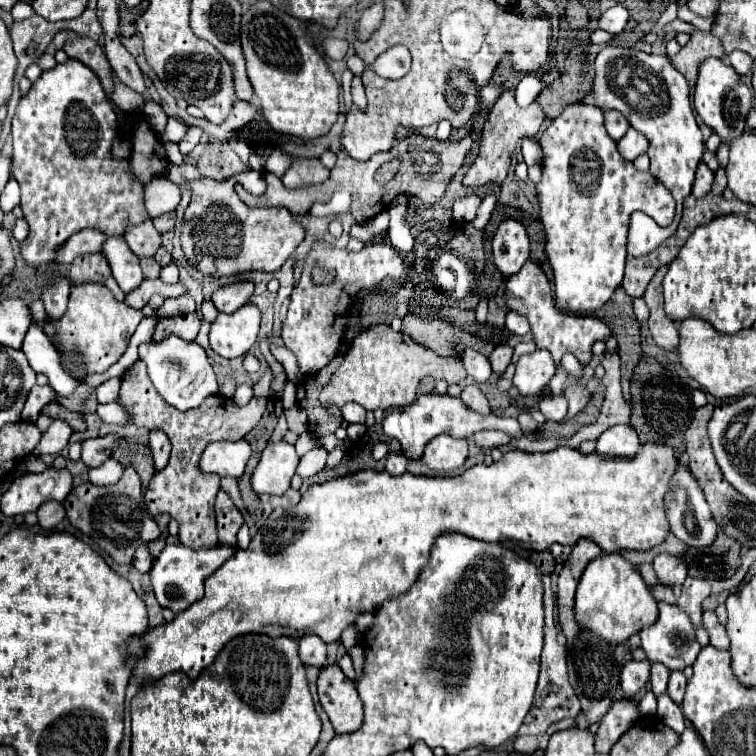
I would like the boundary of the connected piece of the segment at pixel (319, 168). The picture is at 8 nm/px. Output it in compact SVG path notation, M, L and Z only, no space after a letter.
M294 159L290 169L282 175L282 183L290 189L302 185L320 185L328 179L328 169L318 159Z

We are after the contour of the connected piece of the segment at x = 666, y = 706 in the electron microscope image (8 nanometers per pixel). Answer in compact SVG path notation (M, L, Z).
M666 693L658 697L658 713L656 713L656 715L658 715L658 719L660 719L664 725L668 725L670 729L674 729L676 733L682 733L684 727L686 727L684 715L682 715L680 707L678 707Z

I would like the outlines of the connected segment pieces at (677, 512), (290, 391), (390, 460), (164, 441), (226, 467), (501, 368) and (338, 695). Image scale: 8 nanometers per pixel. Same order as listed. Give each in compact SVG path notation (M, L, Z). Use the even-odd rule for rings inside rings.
M684 467L684 469L678 469L676 475L674 475L674 493L668 497L670 501L668 503L668 521L670 521L670 527L672 527L672 533L682 541L686 543L688 547L696 547L696 549L702 549L702 547L710 547L720 531L720 525L716 525L712 513L710 513L710 507L704 499L704 493L698 485L698 481L690 475L690 471Z
M286 383L286 387L280 396L280 401L284 409L289 409L297 403L297 386L294 383Z
M388 455L386 457L386 471L392 473L392 475L402 475L406 473L406 467L408 467L408 459L404 455Z
M152 429L150 431L150 451L152 451L152 457L154 457L154 467L156 471L164 469L164 465L168 463L168 457L170 457L170 439L166 437L164 431L160 429Z
M244 439L236 443L216 441L204 449L200 469L204 473L216 473L220 477L240 479L248 459L250 459L250 445Z
M498 345L492 353L490 353L490 361L492 361L492 369L494 373L502 375L506 371L506 367L510 365L510 359L512 359L512 347L510 345Z
M336 663L322 667L318 675L318 697L336 733L352 733L362 725L362 701L356 685Z

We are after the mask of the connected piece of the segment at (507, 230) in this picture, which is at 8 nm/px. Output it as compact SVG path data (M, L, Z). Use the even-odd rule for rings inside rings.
M504 219L492 237L492 259L496 269L504 275L516 275L528 261L530 241L526 229L516 219Z

